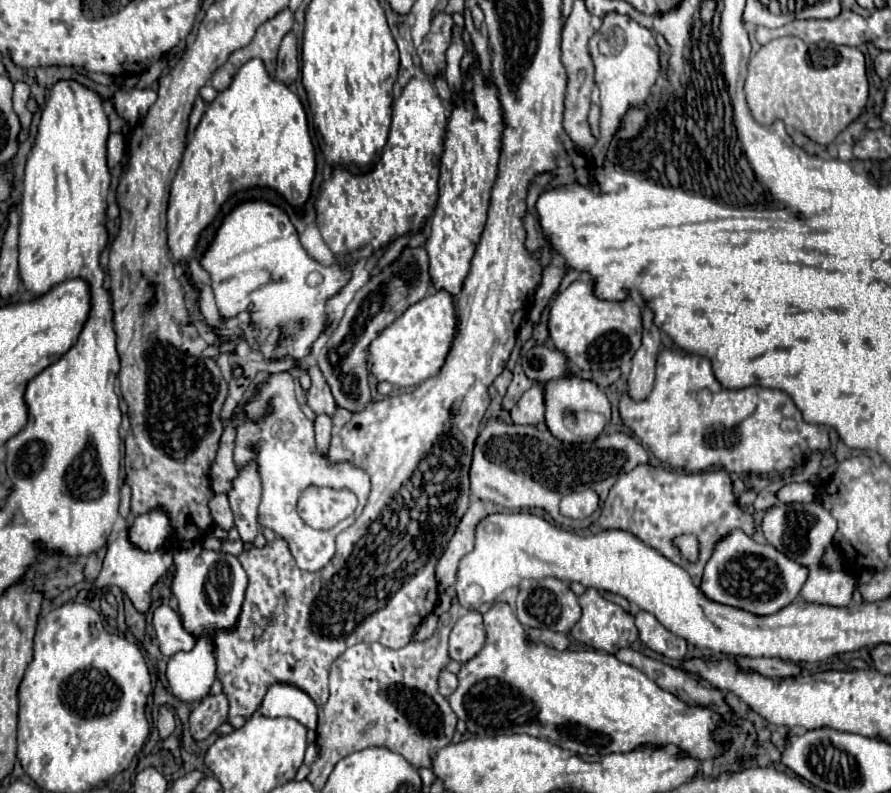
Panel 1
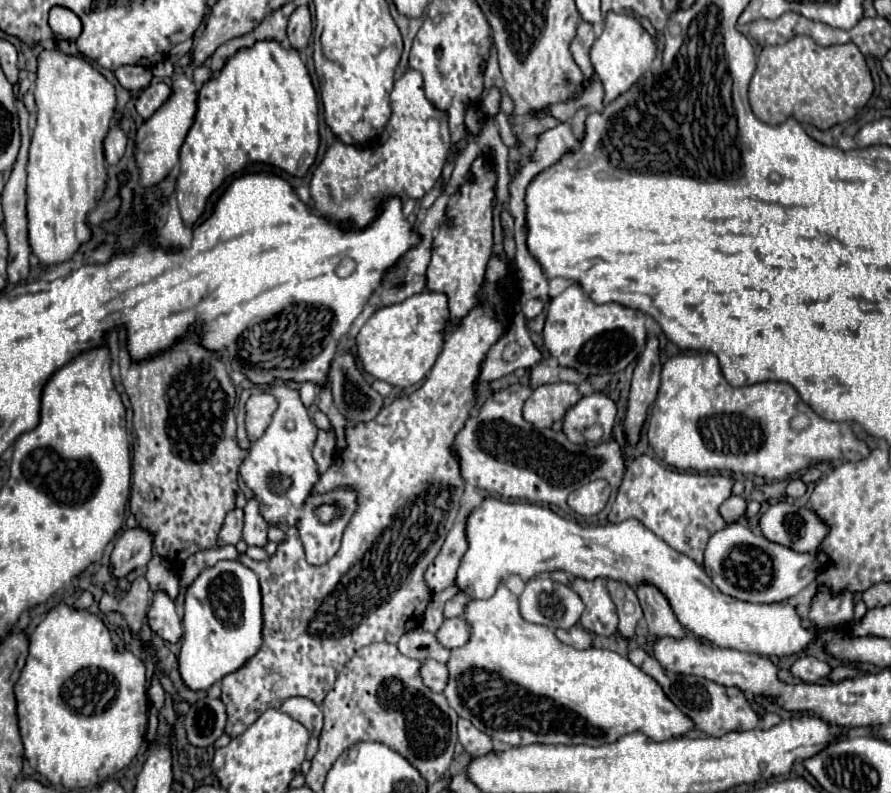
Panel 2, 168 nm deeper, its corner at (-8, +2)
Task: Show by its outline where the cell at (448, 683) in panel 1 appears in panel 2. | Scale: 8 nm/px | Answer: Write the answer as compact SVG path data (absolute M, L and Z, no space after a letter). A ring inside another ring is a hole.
M424 659L424 667L422 667L422 679L424 683L436 691L436 693L442 693L446 689L446 683L448 683L448 667L434 661L434 659Z

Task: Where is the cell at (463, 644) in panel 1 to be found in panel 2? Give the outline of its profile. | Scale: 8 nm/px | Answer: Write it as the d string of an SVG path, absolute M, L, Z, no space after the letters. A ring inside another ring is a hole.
M462 617L456 619L446 619L444 625L436 631L438 641L448 647L448 649L456 649L462 647L470 641L470 623Z

